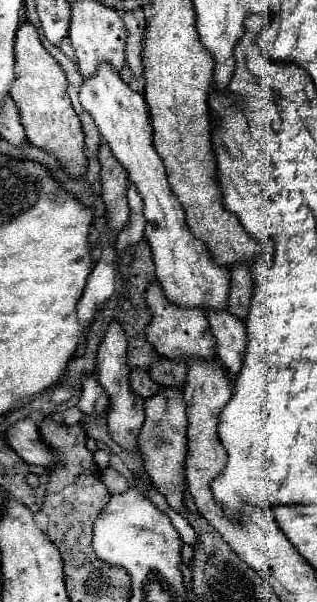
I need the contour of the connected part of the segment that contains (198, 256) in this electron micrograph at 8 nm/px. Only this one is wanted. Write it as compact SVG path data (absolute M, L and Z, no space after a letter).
M102 65L98 69L98 75L94 75L94 79L88 79L82 83L80 87L80 103L82 107L92 115L92 119L96 121L100 135L108 141L114 157L118 159L118 163L126 169L128 173L128 181L138 189L142 201L144 201L144 217L148 221L146 225L146 241L152 249L152 259L156 265L156 277L166 293L166 297L182 307L202 307L202 309L224 309L226 307L226 299L228 299L228 281L230 281L230 273L228 269L224 269L222 265L216 263L216 259L208 253L206 245L200 243L192 231L188 229L186 223L186 211L182 209L182 203L178 201L178 197L172 193L168 177L166 177L166 169L162 159L158 157L158 151L154 147L154 133L152 133L152 125L150 125L150 115L148 115L148 105L144 101L144 97L136 91L132 91L120 77L114 75L114 71L110 71L110 67Z

